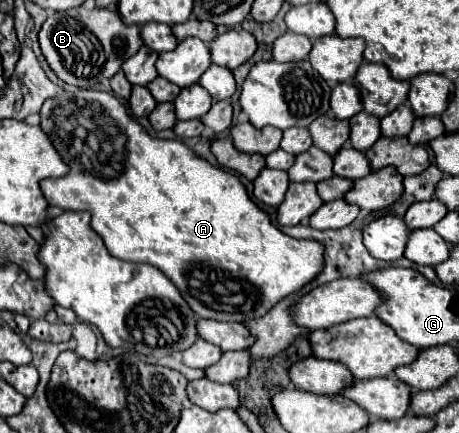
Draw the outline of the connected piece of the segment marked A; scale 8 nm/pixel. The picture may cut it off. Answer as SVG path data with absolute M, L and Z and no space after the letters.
M67 89L61 95L47 99L41 107L41 129L47 133L47 137L51 139L53 147L57 149L57 153L61 155L63 163L67 163L69 173L59 177L59 179L43 179L41 181L41 191L45 195L45 199L49 201L49 205L61 207L63 211L91 211L91 229L103 239L105 247L119 259L123 261L135 261L135 263L149 263L153 267L159 267L167 279L179 289L181 297L189 303L189 307L193 309L193 313L197 317L203 319L215 319L215 321L247 321L247 319L257 319L263 317L277 301L281 301L283 297L299 291L303 285L307 285L323 267L323 245L317 241L301 241L295 237L289 237L285 233L281 233L277 227L273 227L269 215L259 209L251 197L247 195L243 183L239 181L237 175L211 165L207 159L197 157L197 153L187 147L181 141L165 141L165 139L155 139L151 137L141 123L137 123L127 107L113 95L107 91L95 91L95 89Z

